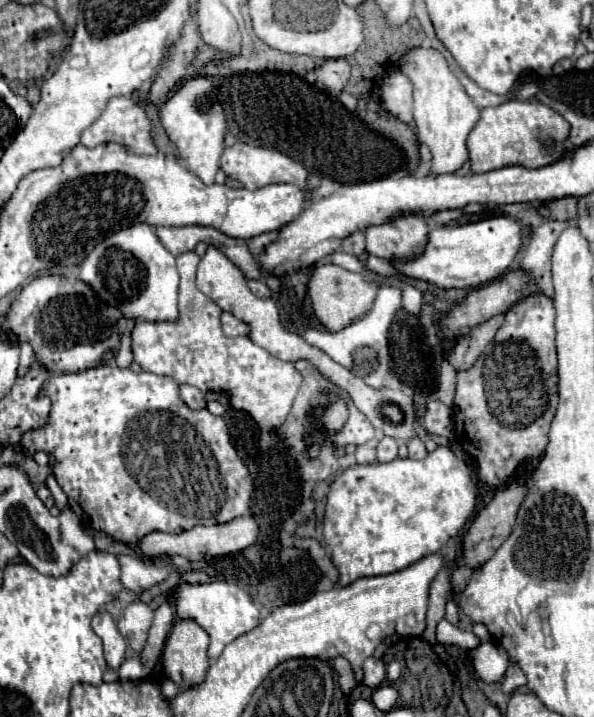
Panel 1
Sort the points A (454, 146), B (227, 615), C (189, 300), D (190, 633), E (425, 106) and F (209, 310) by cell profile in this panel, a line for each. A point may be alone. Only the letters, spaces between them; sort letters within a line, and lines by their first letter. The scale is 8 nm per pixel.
A E
B
C F
D

